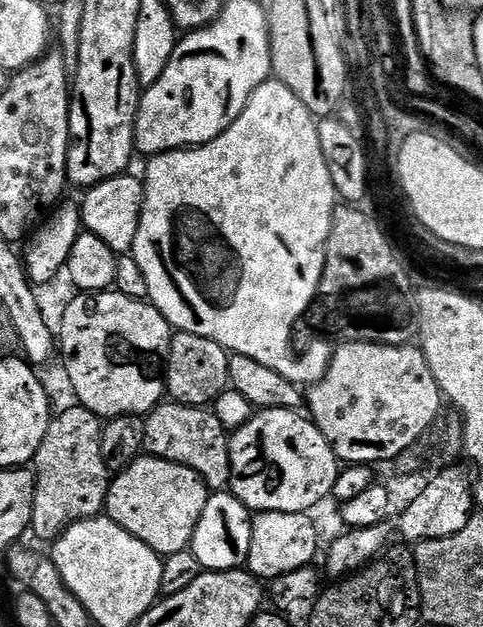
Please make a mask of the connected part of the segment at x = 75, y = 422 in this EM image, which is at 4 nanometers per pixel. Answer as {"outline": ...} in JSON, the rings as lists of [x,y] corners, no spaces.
{"outline":[[[82,404],[50,420],[47,435],[43,435],[43,443],[31,462],[37,478],[31,511],[32,536],[52,543],[75,523],[96,517],[104,510],[111,474],[103,463],[102,428],[102,418]]]}

